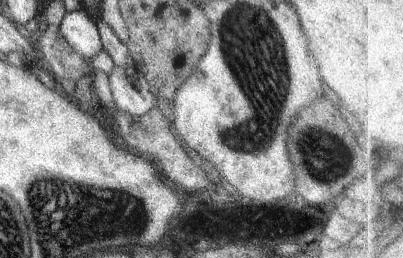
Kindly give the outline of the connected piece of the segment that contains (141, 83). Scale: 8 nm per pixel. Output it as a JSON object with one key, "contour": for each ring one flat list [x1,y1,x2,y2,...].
{"contour":[[134,66,115,68,107,76,114,110,123,111,132,117,148,114,157,107,157,99,149,90,148,82]]}

